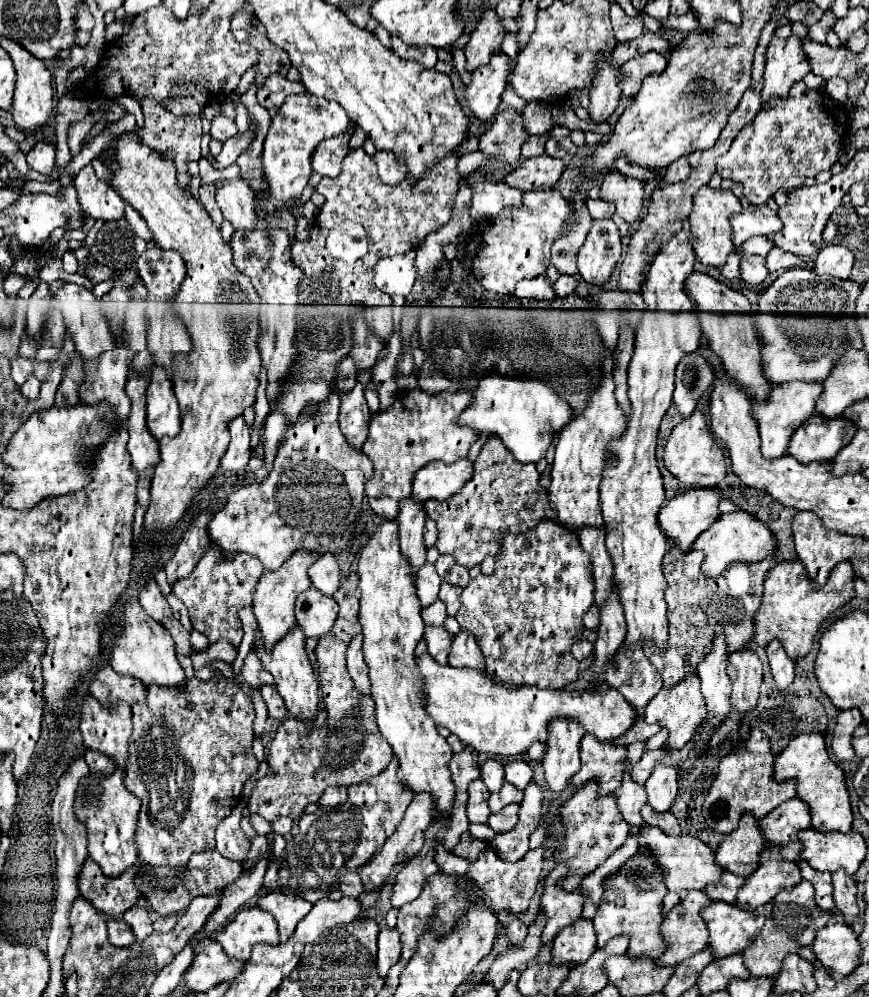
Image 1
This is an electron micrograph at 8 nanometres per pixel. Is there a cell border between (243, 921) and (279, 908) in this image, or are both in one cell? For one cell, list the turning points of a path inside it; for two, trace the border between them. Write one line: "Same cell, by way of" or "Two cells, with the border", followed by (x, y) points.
Two cells, with the border (258, 905), (258, 908), (261, 908), (262, 910), (269, 912), (276, 919), (279, 928), (279, 939), (281, 943)

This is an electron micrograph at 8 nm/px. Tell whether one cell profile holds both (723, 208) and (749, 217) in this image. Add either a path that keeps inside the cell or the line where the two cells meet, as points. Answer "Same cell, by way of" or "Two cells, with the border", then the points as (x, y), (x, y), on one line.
Two cells, with the border (735, 214), (729, 219), (730, 224), (733, 228), (732, 240), (735, 244), (735, 251)

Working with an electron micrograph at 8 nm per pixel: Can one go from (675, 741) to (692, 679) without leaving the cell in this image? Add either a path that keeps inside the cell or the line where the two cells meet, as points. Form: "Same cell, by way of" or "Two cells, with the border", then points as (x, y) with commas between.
Same cell, by way of (690, 721)

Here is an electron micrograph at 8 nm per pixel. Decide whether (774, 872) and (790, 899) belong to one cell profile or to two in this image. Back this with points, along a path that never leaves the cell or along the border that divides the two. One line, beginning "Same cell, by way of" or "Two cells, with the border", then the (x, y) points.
Two cells, with the border (753, 911), (771, 902), (776, 897), (776, 894), (780, 893), (780, 890), (791, 890), (803, 879)

